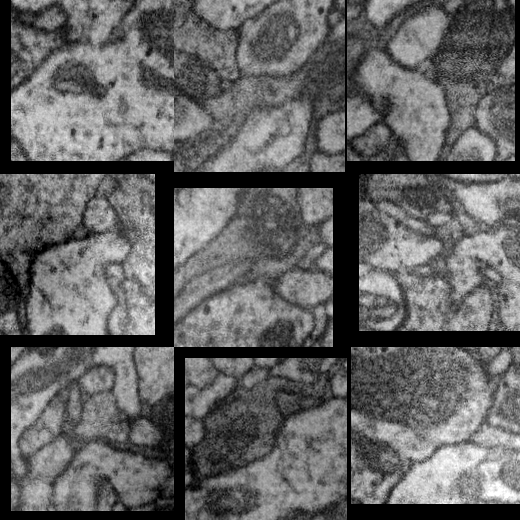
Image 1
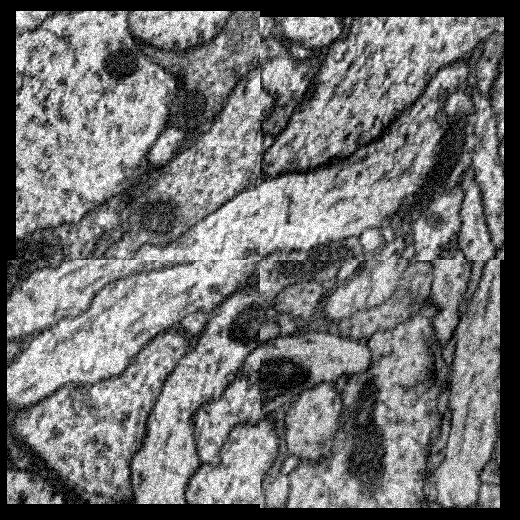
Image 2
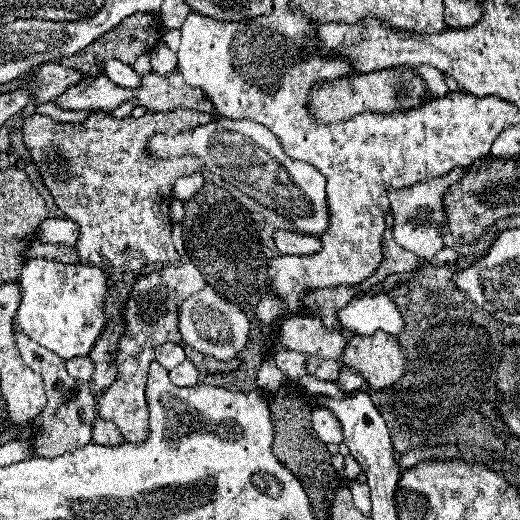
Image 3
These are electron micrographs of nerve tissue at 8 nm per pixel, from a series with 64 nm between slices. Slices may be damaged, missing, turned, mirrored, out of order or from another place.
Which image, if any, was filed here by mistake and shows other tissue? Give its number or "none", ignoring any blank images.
2

